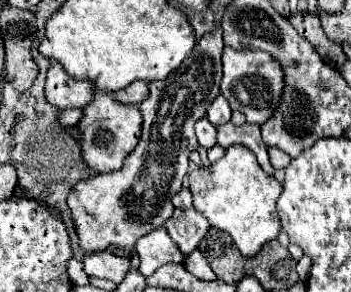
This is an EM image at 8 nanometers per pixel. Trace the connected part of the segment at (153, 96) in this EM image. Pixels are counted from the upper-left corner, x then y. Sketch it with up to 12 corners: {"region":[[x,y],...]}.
{"region":[[221,29],[141,103],[119,171],[67,205],[83,251],[133,251],[173,215],[193,125],[219,95]]}

